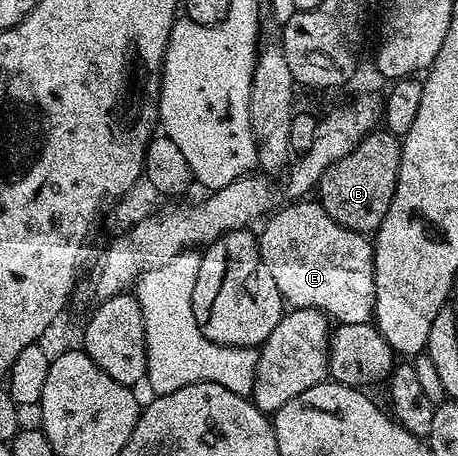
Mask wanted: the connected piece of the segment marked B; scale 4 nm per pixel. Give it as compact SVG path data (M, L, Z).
M386 128L372 130L359 141L353 152L325 168L317 187L317 201L337 224L355 233L374 235L381 220L385 220L385 212L389 212L389 204L393 204L402 151L396 135Z

